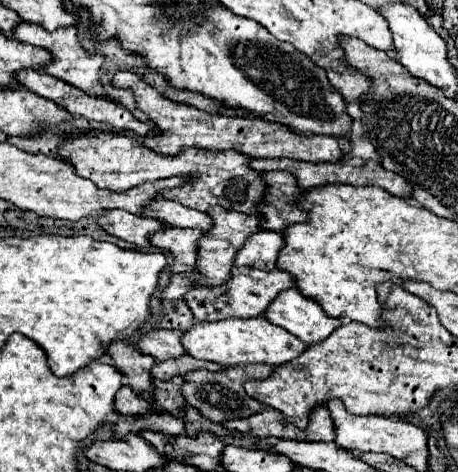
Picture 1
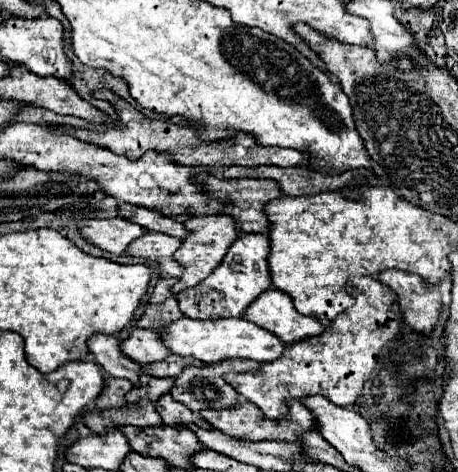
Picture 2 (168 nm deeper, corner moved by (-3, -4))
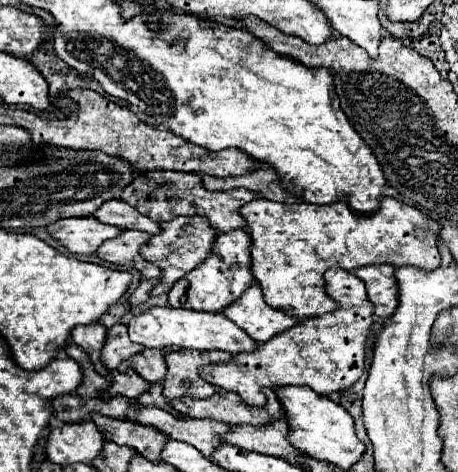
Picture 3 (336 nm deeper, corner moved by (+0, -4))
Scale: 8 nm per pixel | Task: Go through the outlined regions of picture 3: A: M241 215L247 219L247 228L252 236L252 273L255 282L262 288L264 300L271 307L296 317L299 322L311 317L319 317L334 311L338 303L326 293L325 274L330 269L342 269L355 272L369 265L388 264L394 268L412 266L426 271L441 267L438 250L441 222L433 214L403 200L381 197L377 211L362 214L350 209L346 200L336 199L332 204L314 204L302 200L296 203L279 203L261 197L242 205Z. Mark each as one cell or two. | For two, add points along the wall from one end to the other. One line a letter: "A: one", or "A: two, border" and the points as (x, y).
A: one

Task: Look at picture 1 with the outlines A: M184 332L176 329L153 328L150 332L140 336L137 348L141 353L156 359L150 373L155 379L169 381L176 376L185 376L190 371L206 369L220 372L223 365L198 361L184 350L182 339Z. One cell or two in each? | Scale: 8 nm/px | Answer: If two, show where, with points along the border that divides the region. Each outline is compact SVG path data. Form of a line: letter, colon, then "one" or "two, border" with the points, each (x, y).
A: two, border (187, 354), (172, 358), (157, 362)

